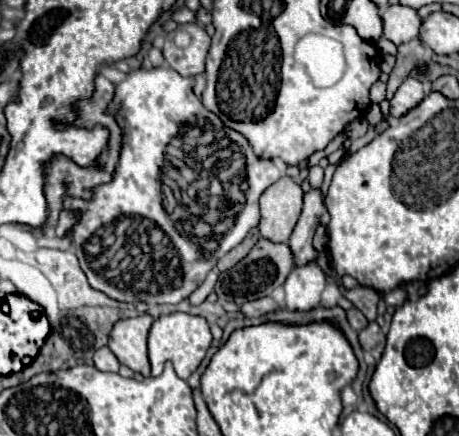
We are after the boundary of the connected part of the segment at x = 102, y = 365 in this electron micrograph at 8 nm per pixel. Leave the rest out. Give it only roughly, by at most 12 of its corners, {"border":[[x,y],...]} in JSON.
{"border":[[109,347],[97,349],[93,359],[101,371],[119,371]]}

